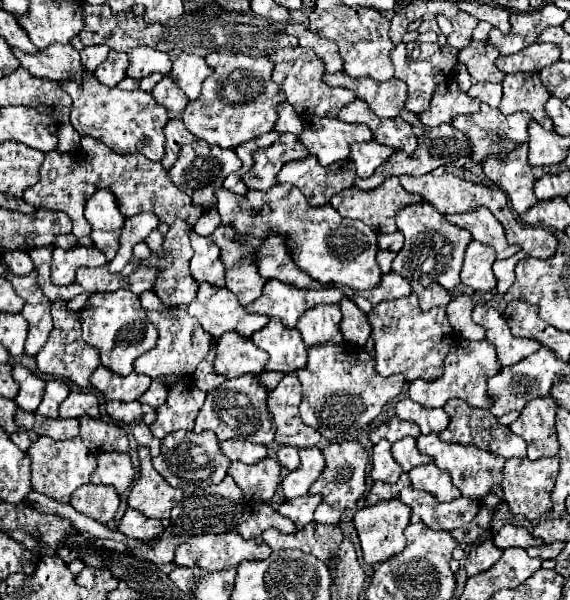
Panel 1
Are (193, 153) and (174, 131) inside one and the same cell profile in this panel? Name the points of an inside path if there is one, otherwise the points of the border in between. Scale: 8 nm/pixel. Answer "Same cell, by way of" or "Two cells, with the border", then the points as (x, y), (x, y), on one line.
Two cells, with the border (168, 171), (173, 167), (173, 164), (177, 161), (177, 156), (179, 155), (181, 148), (184, 147), (185, 144), (192, 144), (196, 139)

